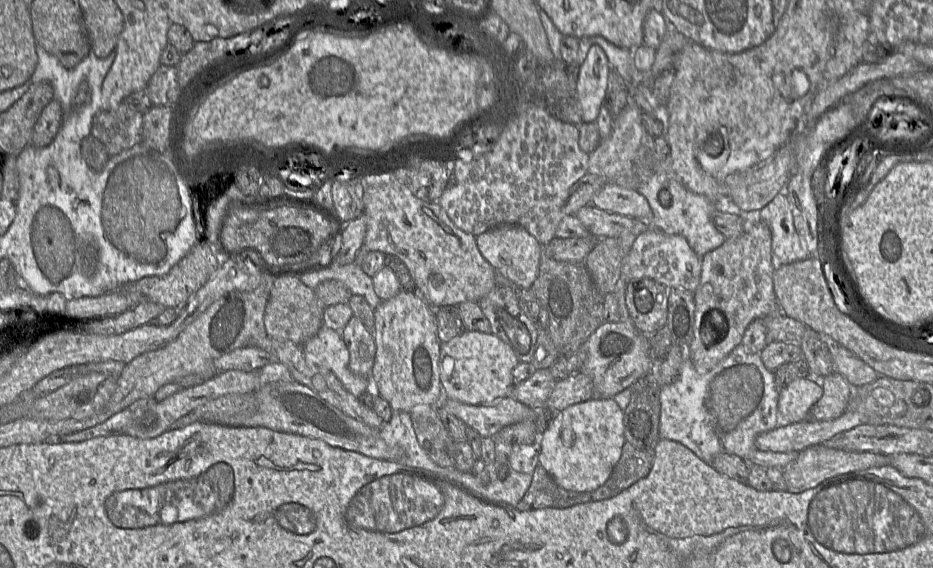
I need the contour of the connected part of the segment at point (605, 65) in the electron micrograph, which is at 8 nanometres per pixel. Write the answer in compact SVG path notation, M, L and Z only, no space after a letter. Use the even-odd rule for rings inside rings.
M592 45L580 66L575 99L583 122L596 122L608 85L610 64L603 49Z

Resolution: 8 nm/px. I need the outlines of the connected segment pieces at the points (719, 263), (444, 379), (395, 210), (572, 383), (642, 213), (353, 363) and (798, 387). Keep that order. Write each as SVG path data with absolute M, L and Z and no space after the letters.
M744 222L744 230L741 235L726 239L720 247L701 258L700 282L693 293L695 301L693 338L686 347L688 358L698 373L704 374L714 368L738 346L745 330L753 320L782 313L774 292L773 272L771 232L763 222Z
M465 330L448 342L440 344L439 373L442 393L447 398L470 405L489 404L501 399L513 388L512 371L520 361L512 349L499 337L491 333Z
M393 181L368 186L363 195L363 203L366 215L364 248L400 258L413 277L418 294L432 308L459 305L467 301L478 302L496 287L495 269L479 251L476 236L458 228L438 202L423 201L407 186Z
M583 372L558 380L546 402L547 409L560 412L567 407L592 399L595 396L591 378Z
M615 183L605 185L591 200L591 205L622 216L650 222L652 210L647 199L634 189Z
M352 316L341 330L341 337L349 351L348 368L355 375L368 379L374 385L372 367L376 353L375 340L356 316Z
M811 375L779 389L778 426L805 421L813 405L823 395L821 379Z

